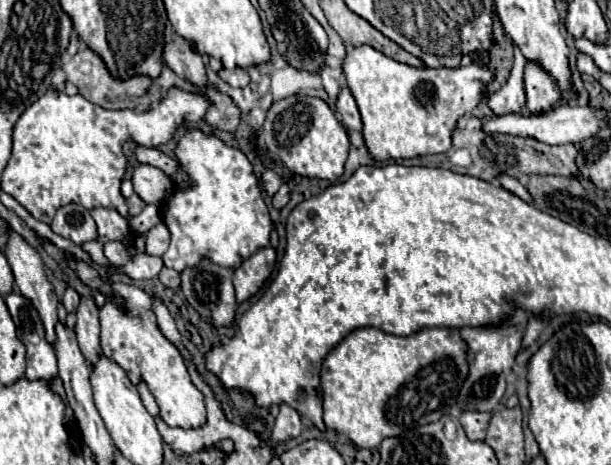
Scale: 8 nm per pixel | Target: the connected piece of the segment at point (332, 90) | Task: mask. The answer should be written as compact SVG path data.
M323 65L323 69L321 69L323 87L325 87L325 91L327 91L327 95L331 99L337 99L337 95L339 95L339 89L341 89L341 73L343 73L341 67L331 69L329 65Z

